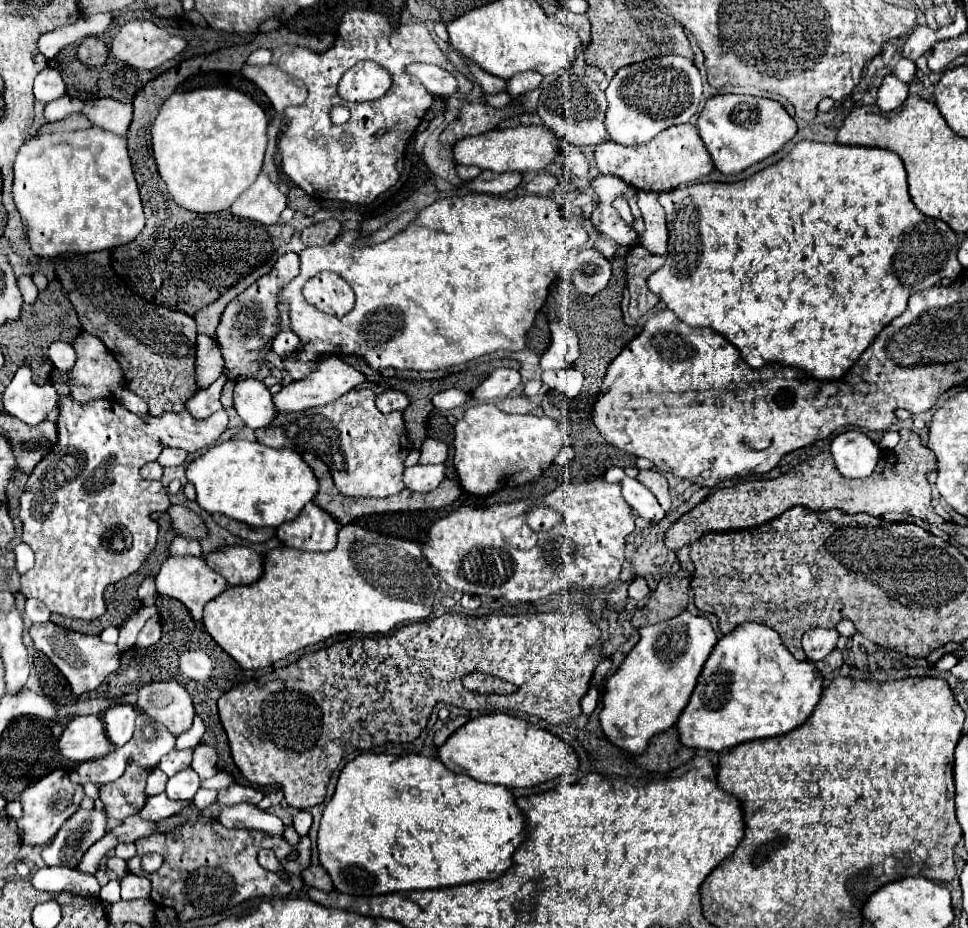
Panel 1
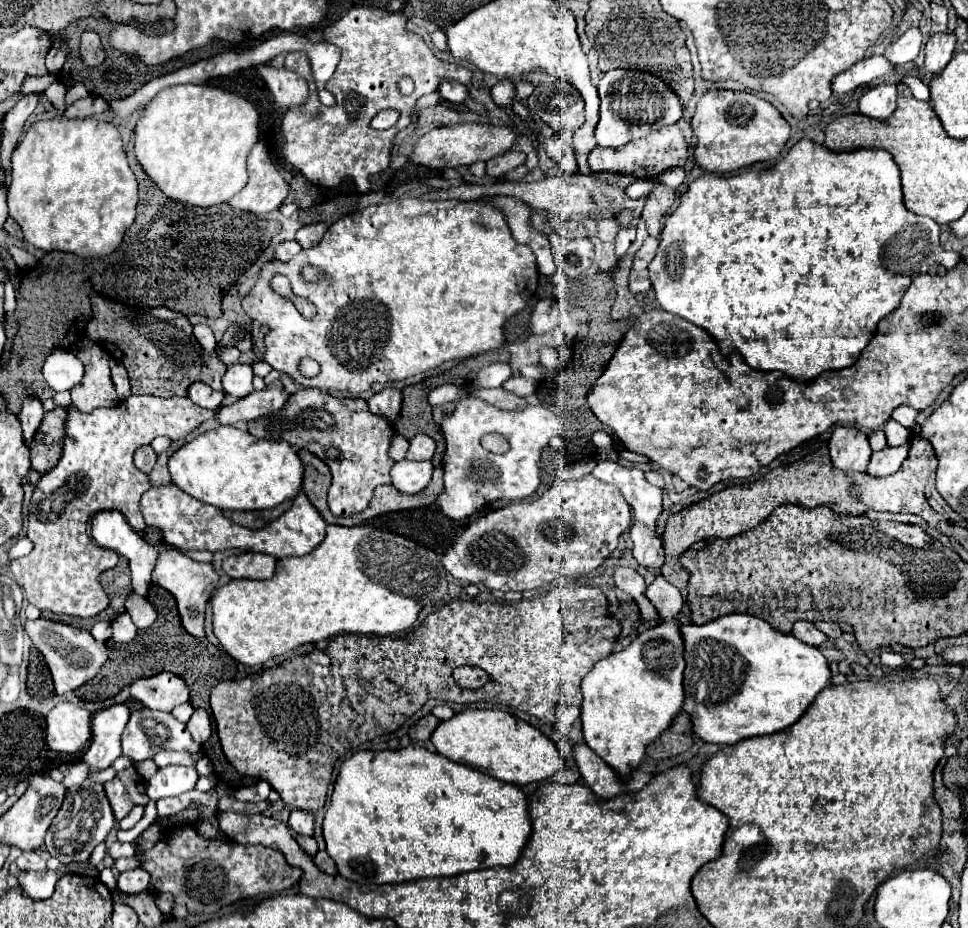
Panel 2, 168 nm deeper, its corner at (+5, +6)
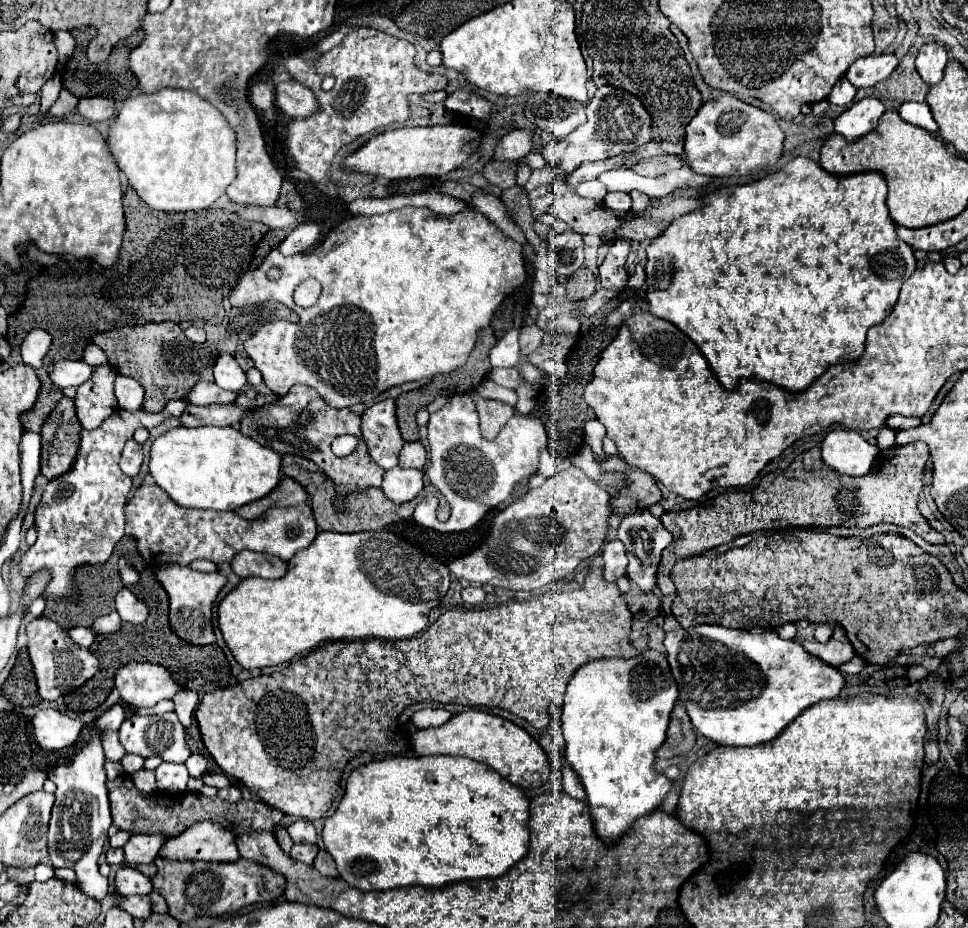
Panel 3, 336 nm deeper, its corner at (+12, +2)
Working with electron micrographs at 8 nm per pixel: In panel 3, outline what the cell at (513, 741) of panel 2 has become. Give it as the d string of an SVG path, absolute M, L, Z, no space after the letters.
M467 710L453 716L447 724L439 728L419 730L411 742L417 756L431 756L431 754L467 756L487 764L489 768L499 772L505 780L521 788L535 788L549 780L549 760L543 748L523 728L483 710Z

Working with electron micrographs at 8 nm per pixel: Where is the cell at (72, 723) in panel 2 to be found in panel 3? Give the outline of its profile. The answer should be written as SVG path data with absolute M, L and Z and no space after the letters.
M53 708L39 710L33 716L31 724L33 724L35 740L45 750L61 750L71 746L83 728L81 720L69 718L67 714L61 714L59 710Z

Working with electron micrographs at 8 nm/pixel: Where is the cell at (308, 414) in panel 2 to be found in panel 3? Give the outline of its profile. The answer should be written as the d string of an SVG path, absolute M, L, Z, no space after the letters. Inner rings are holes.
M293 386L287 396L279 398L273 404L265 404L261 408L249 410L241 418L241 432L259 444L273 448L279 454L297 454L313 460L335 484L337 484L337 500L343 500L347 492L355 490L365 490L367 486L381 486L383 478L383 468L369 460L365 440L361 436L361 418L353 414L351 410L335 410L321 400L321 396L309 388L309 386ZM341 434L351 434L359 440L355 452L351 452L345 458L339 458L331 452L331 442L333 438Z

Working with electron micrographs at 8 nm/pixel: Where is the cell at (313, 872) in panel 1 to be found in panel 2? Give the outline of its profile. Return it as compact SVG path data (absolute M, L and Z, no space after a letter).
M318 852L314 858L314 864L324 872L324 874L336 874L336 864L326 852Z

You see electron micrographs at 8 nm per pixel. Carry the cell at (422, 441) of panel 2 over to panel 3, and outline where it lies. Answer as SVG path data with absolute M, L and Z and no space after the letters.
M407 442L399 452L399 466L401 468L423 470L425 462L427 462L427 452L421 442Z

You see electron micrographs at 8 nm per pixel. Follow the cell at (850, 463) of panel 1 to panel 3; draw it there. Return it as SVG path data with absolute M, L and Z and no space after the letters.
M831 430L823 444L823 462L847 476L865 476L879 454L879 448L867 442L857 430Z

